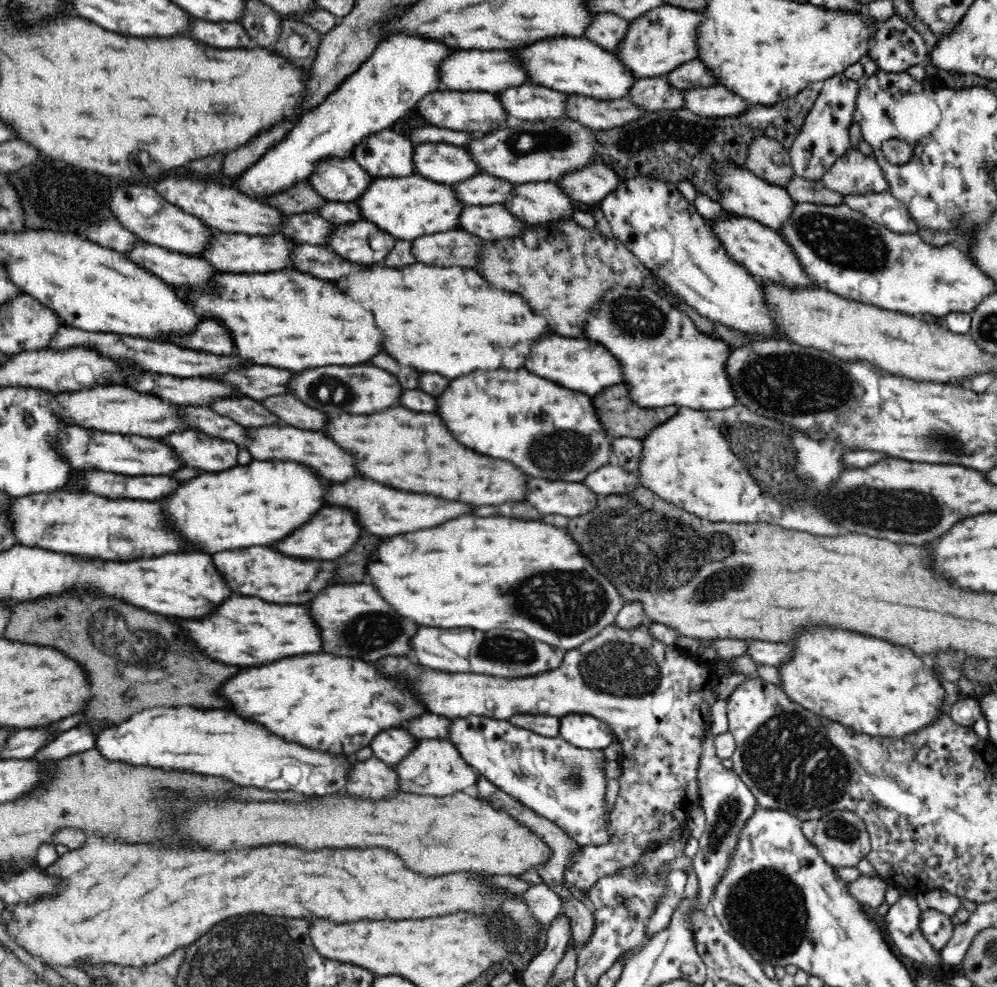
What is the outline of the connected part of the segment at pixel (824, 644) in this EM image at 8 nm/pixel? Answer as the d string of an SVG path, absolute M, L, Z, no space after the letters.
M808 628L796 638L796 642L792 642L792 646L796 648L794 660L778 668L782 690L792 702L812 710L818 716L830 718L868 736L902 738L934 724L948 714L944 710L948 686L944 684L940 674L934 668L928 668L922 658L916 656L910 648L894 646L888 640L878 640L860 632L848 632L840 628Z

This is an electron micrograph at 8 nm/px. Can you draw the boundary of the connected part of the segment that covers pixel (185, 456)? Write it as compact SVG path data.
M200 430L176 432L176 434L162 438L160 442L170 444L178 452L182 466L194 466L206 474L226 472L230 468L236 468L238 454L242 450L232 440L214 438Z

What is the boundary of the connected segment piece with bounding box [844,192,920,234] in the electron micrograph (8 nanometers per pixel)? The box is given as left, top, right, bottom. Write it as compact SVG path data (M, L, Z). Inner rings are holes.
M888 192L844 196L844 202L852 210L862 212L864 216L872 218L874 222L886 226L892 232L898 232L898 234L918 234L918 230L920 230L920 226L910 216L908 208L900 200L890 196Z

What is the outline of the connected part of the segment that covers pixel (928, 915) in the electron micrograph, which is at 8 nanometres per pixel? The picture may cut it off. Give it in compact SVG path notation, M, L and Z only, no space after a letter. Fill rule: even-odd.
M926 910L920 918L920 930L922 936L934 946L936 952L940 952L954 934L954 924L950 922L950 916L938 912L938 910Z

